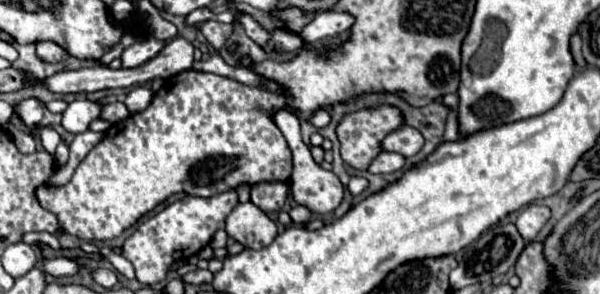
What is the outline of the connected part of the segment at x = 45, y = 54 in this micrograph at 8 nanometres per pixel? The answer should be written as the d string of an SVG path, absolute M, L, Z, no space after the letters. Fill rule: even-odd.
M39 41L37 43L37 55L43 59L43 61L49 61L49 63L57 63L65 57L65 49L61 45L57 45L55 41Z

